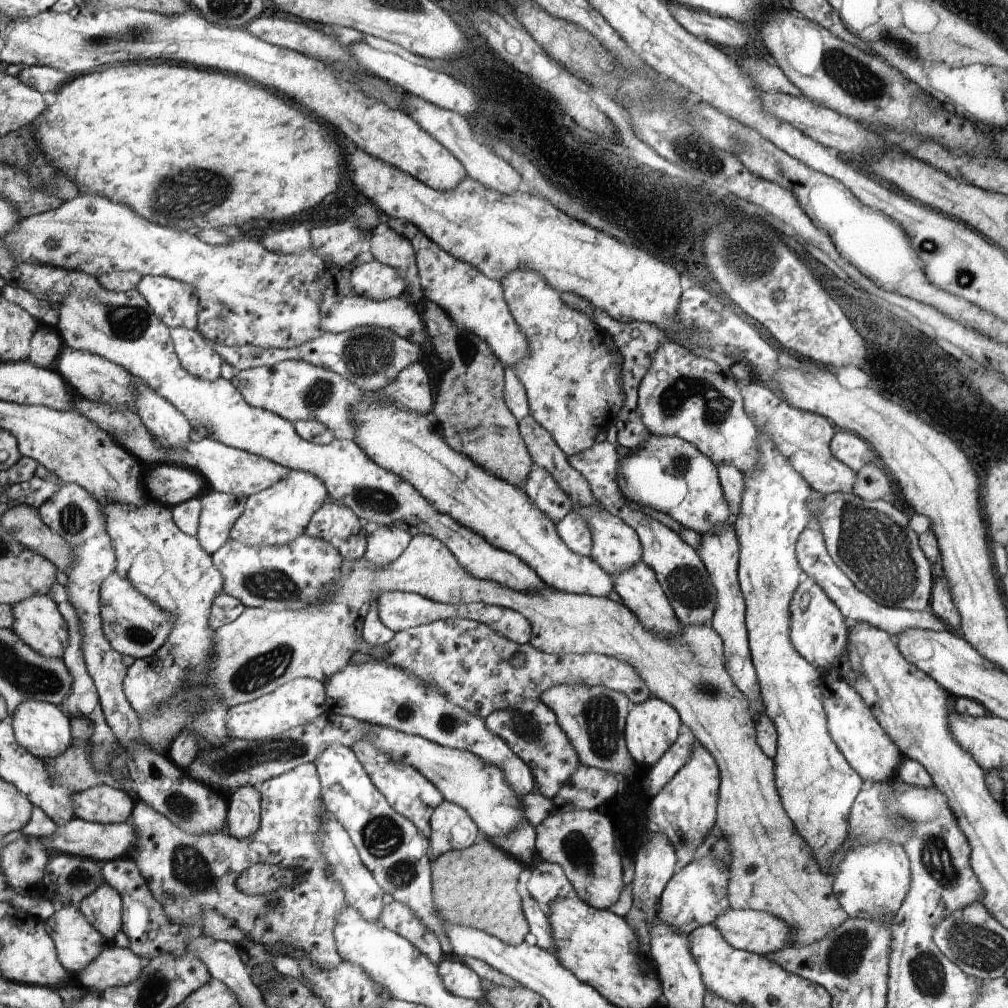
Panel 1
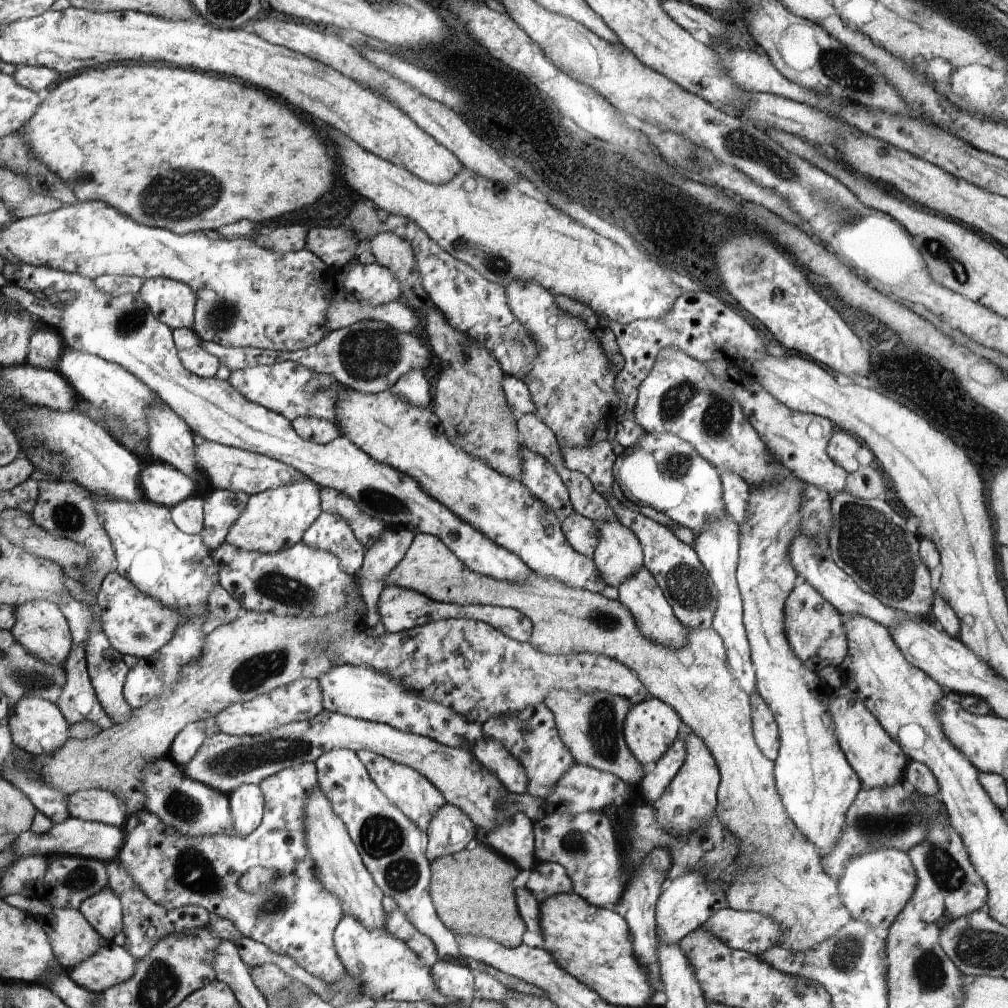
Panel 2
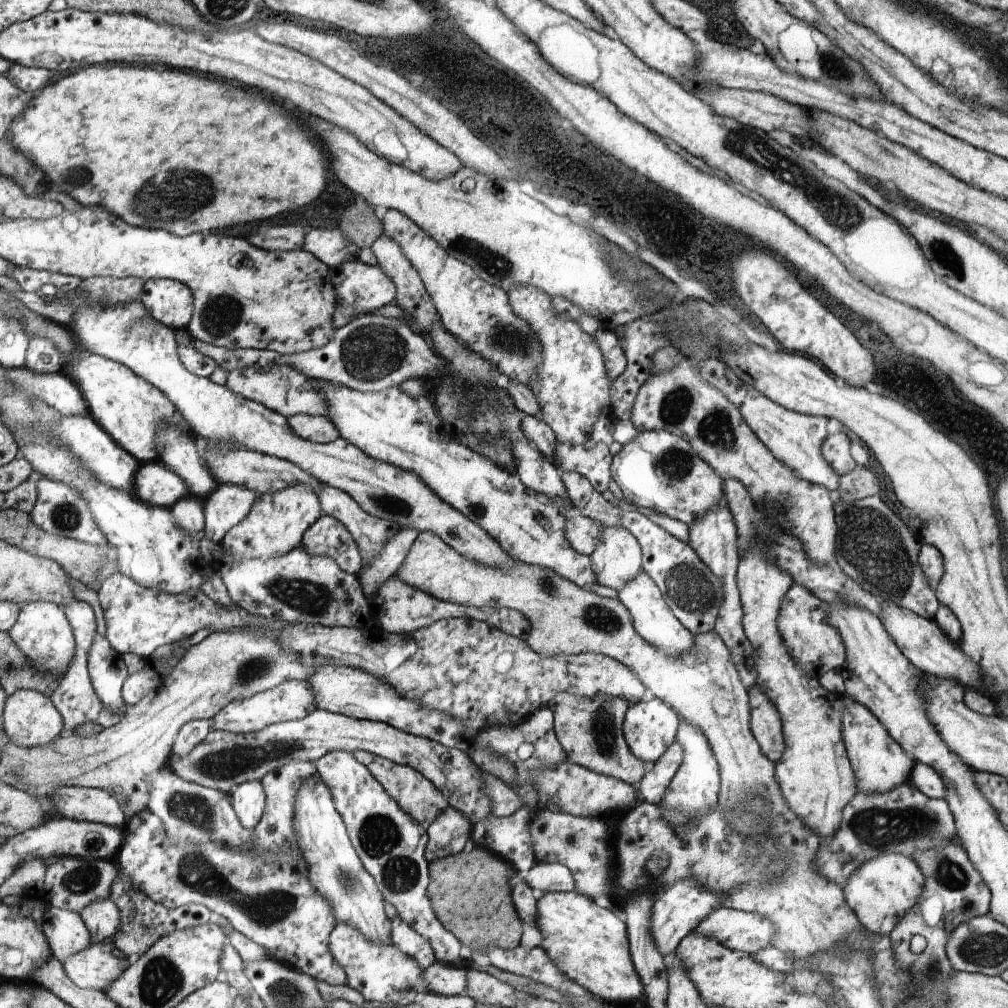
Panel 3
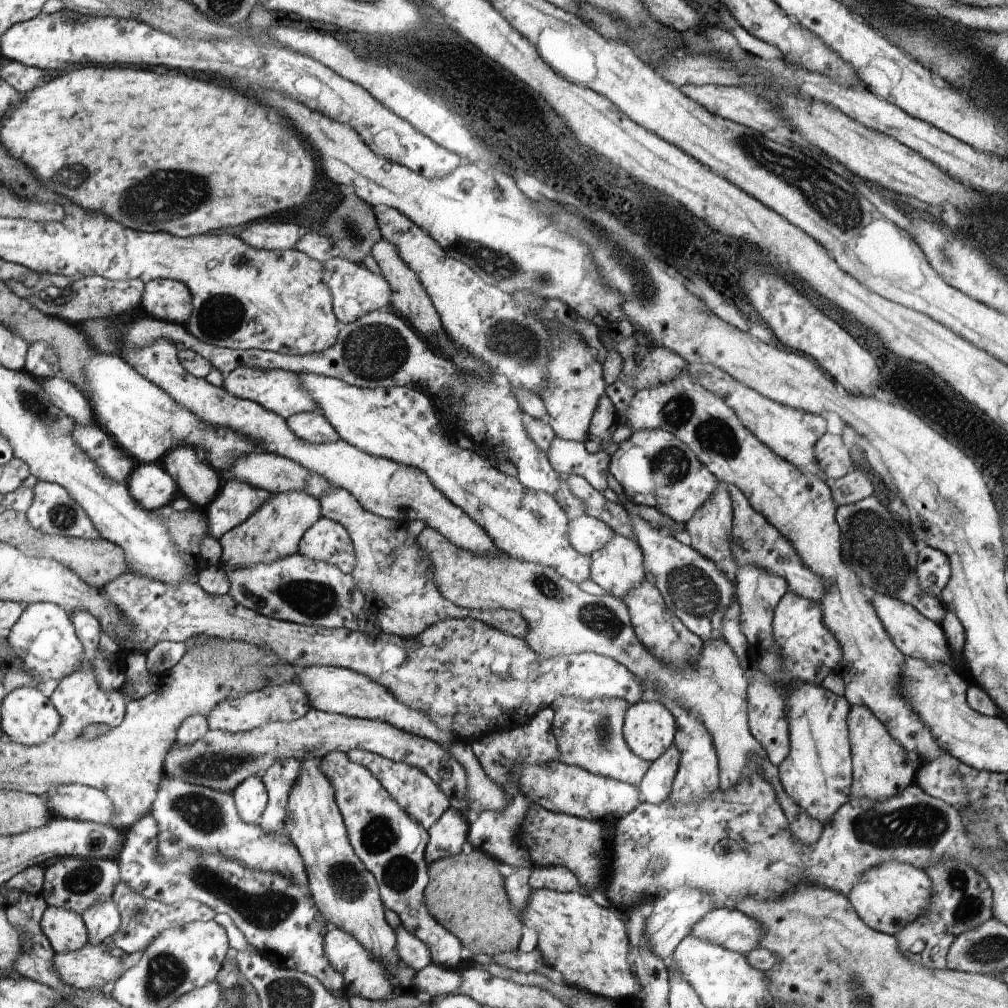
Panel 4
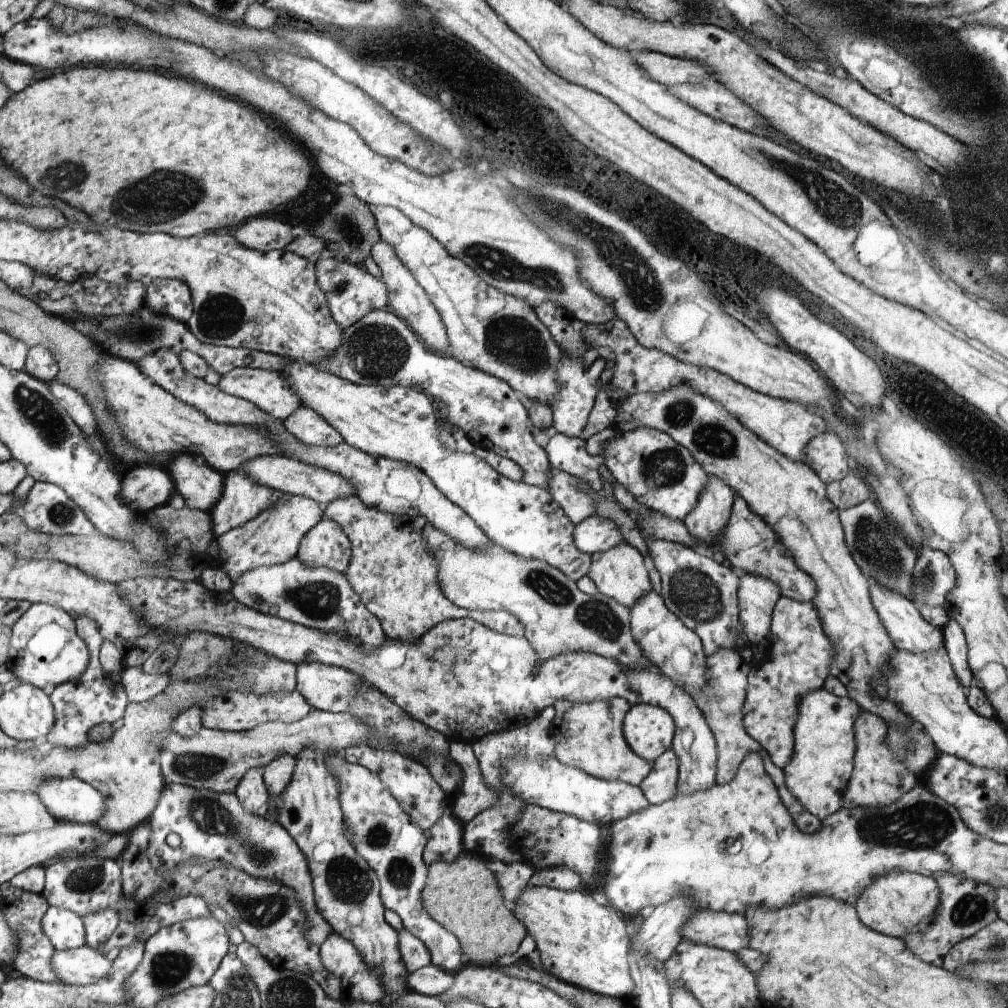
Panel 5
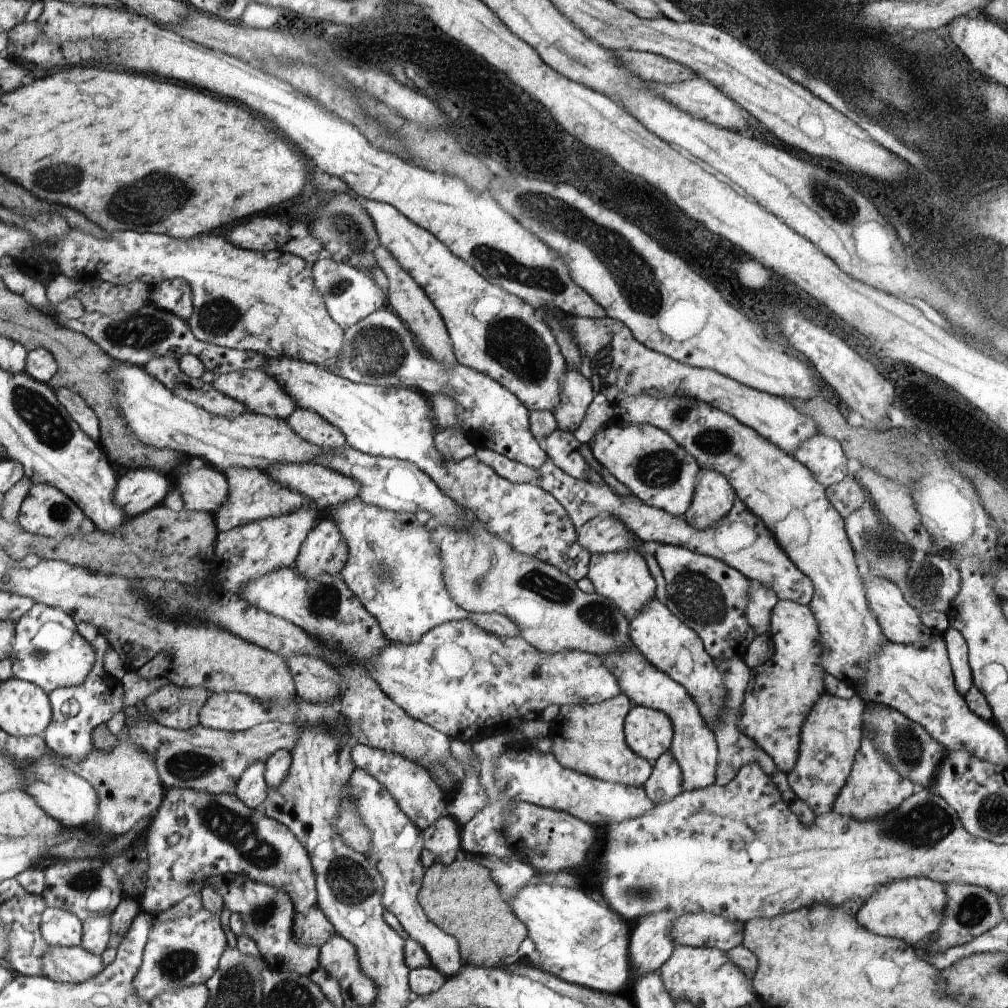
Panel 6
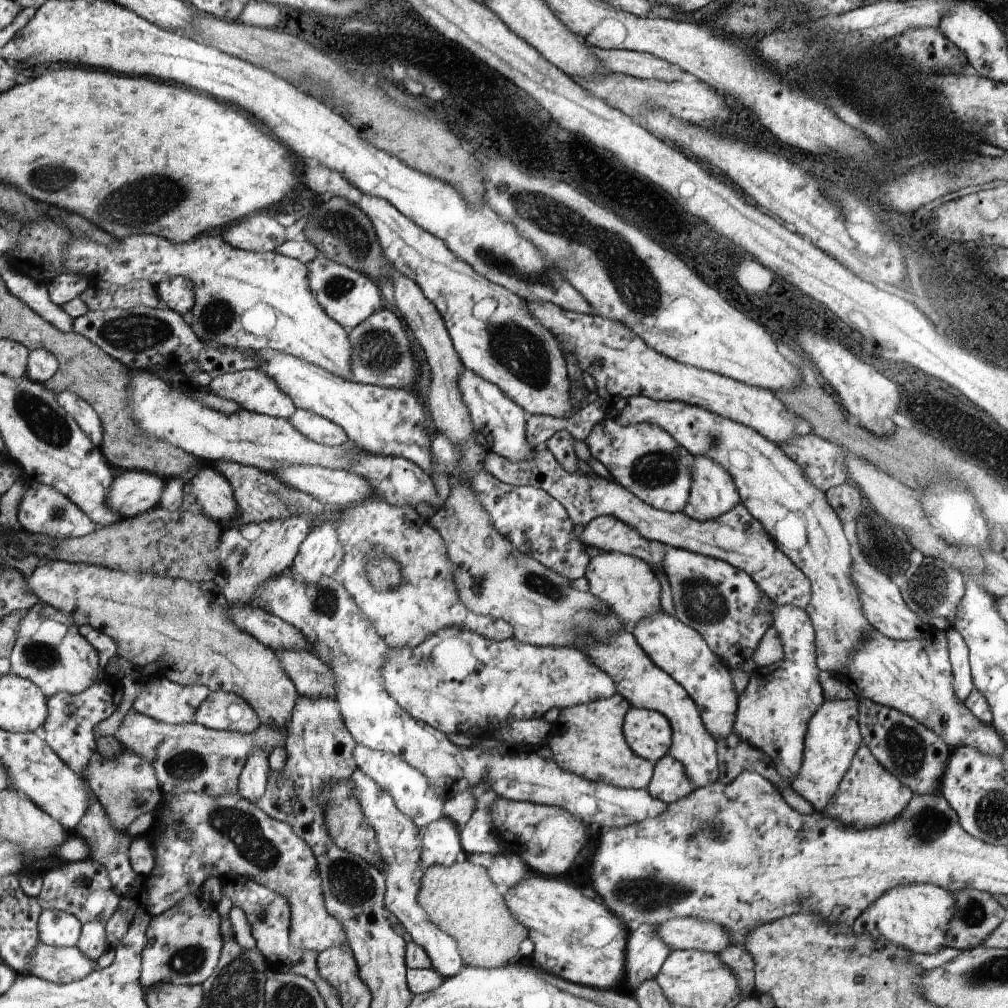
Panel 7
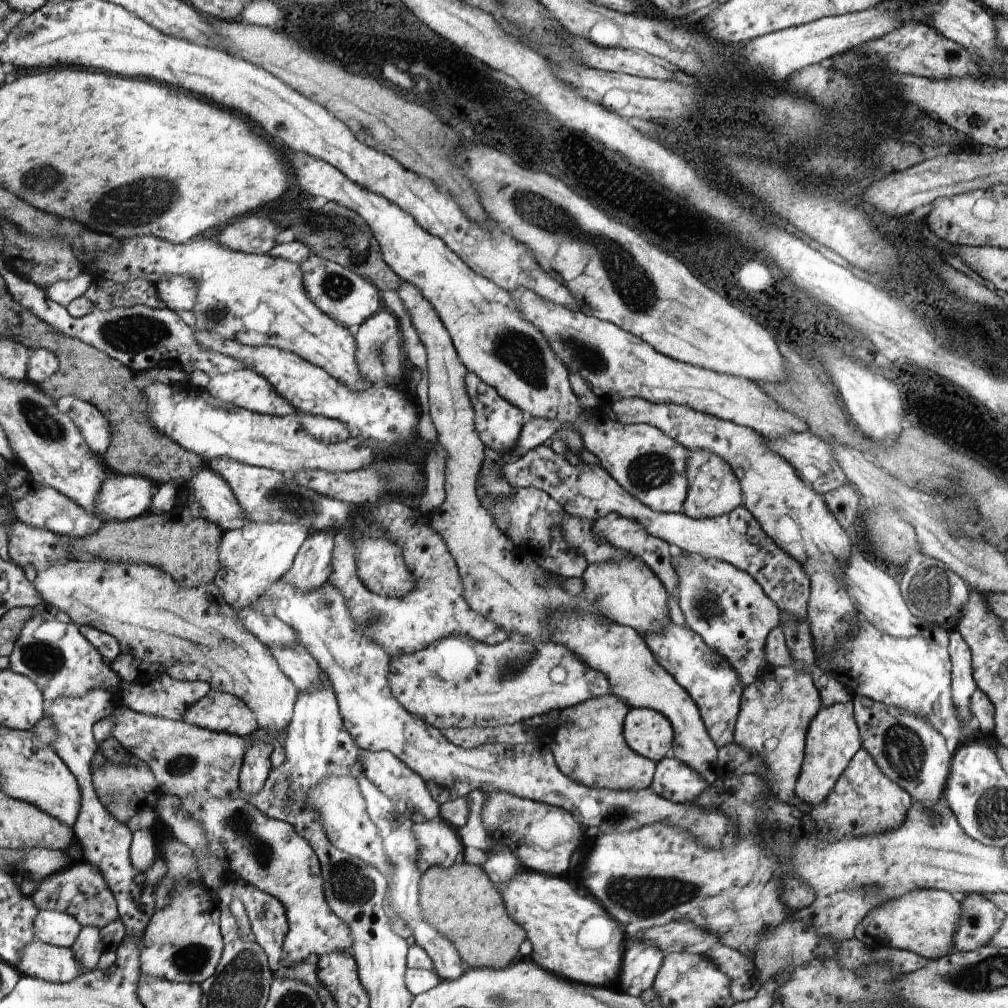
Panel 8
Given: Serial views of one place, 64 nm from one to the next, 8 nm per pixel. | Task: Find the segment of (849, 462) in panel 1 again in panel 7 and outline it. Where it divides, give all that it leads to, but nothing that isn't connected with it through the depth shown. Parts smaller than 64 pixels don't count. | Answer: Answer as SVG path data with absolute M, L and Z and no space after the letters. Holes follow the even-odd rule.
M812 433L801 435L787 445L777 446L781 446L788 458L792 459L804 471L805 478L821 492L825 492L829 488L835 488L835 486L839 486L847 480L848 475L846 474L846 467L843 464L843 456L839 448L835 444L819 438L818 435L813 435Z

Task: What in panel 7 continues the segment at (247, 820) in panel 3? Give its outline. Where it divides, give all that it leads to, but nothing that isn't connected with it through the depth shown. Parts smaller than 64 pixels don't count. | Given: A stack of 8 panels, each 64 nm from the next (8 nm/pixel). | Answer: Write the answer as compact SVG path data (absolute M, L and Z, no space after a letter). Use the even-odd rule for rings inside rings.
M255 750L249 754L244 768L240 771L238 795L253 803L261 798L268 778L268 754L270 750Z

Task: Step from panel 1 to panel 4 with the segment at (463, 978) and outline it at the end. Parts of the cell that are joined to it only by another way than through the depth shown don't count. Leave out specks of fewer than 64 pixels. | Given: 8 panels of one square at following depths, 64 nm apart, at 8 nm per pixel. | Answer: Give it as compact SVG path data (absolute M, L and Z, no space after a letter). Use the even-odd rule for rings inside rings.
M430 963L416 972L414 985L419 994L429 997L451 995L459 987L461 972Z

